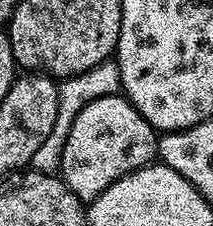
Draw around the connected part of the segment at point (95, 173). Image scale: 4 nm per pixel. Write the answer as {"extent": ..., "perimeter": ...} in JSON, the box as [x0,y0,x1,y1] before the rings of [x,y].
{"extent":[59,95,158,202],"perimeter":[[[123,95],[103,96],[90,102],[74,118],[62,150],[59,175],[82,202],[91,202],[118,178],[153,163],[158,156],[158,133]]]}

